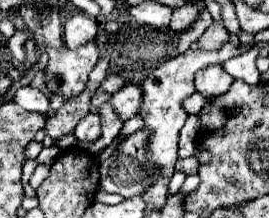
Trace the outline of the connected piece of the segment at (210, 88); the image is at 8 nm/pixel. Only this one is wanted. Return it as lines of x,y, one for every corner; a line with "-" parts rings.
211,65
211,67
201,69
195,75
193,83
195,83
197,93
201,93
203,97
211,99
211,97
227,93
229,87
231,87
231,83
233,83
233,77
221,65

